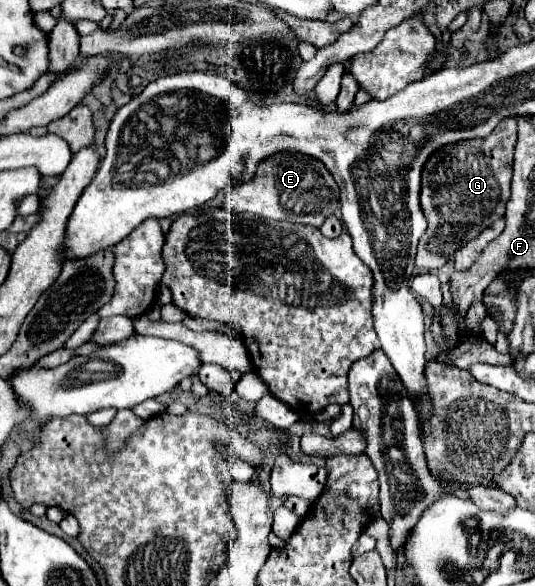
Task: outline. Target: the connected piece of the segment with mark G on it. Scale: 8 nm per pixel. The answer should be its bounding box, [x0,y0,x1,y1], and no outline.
[415,117,517,269]

